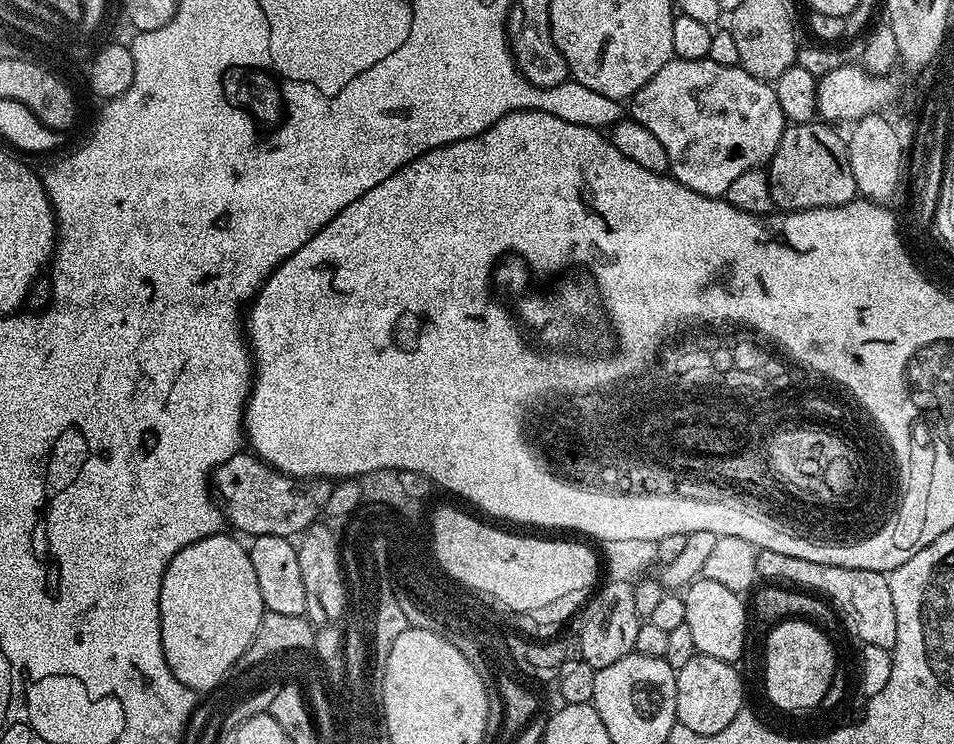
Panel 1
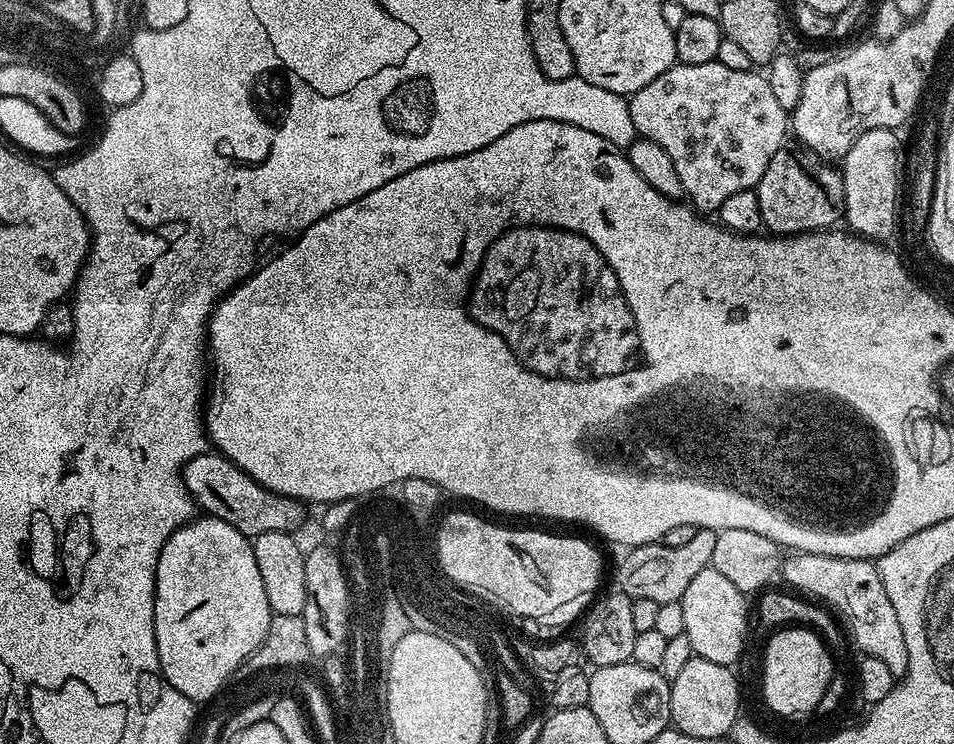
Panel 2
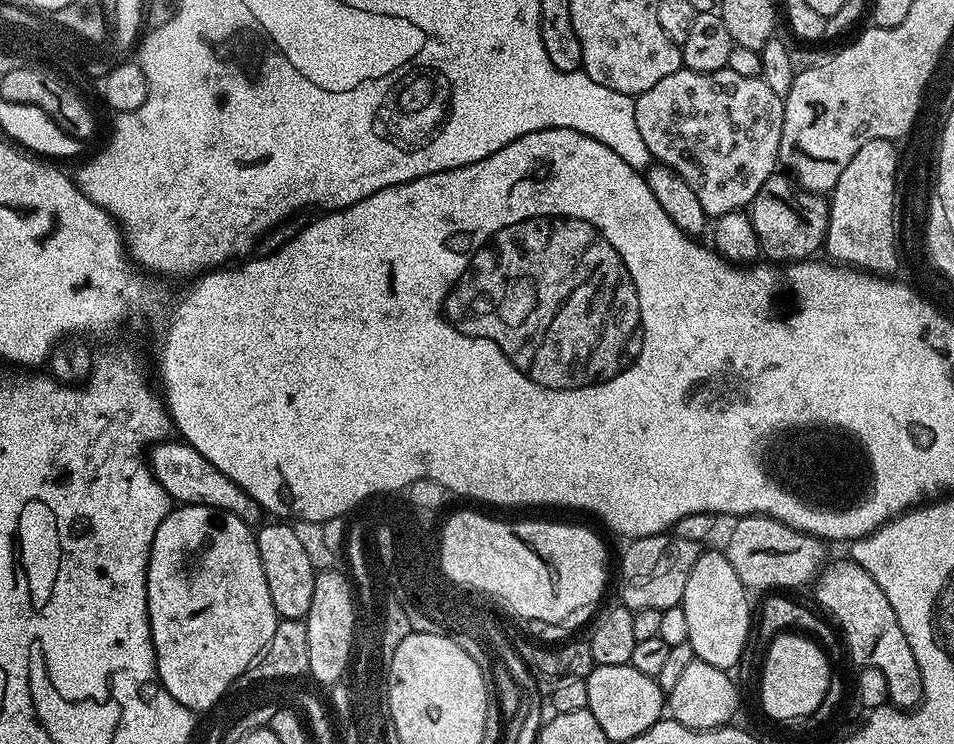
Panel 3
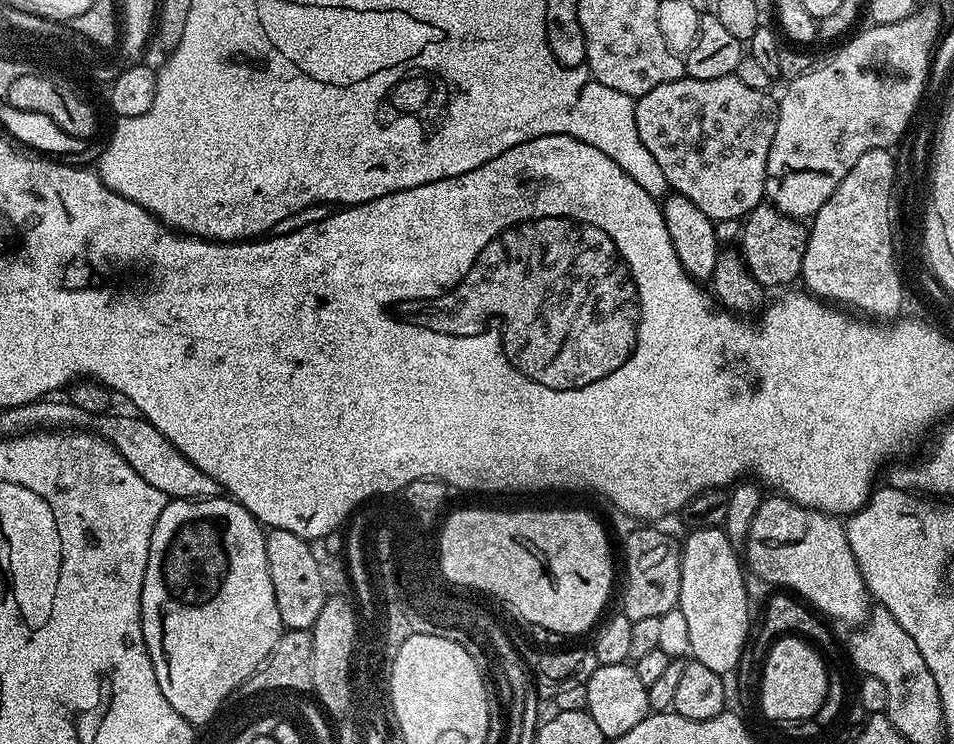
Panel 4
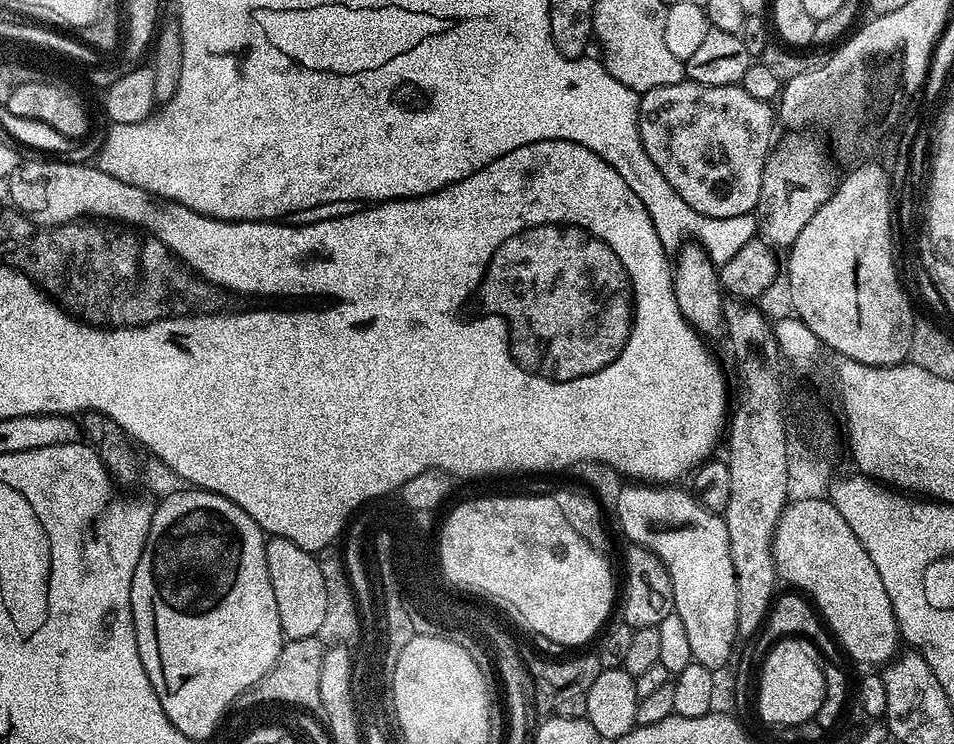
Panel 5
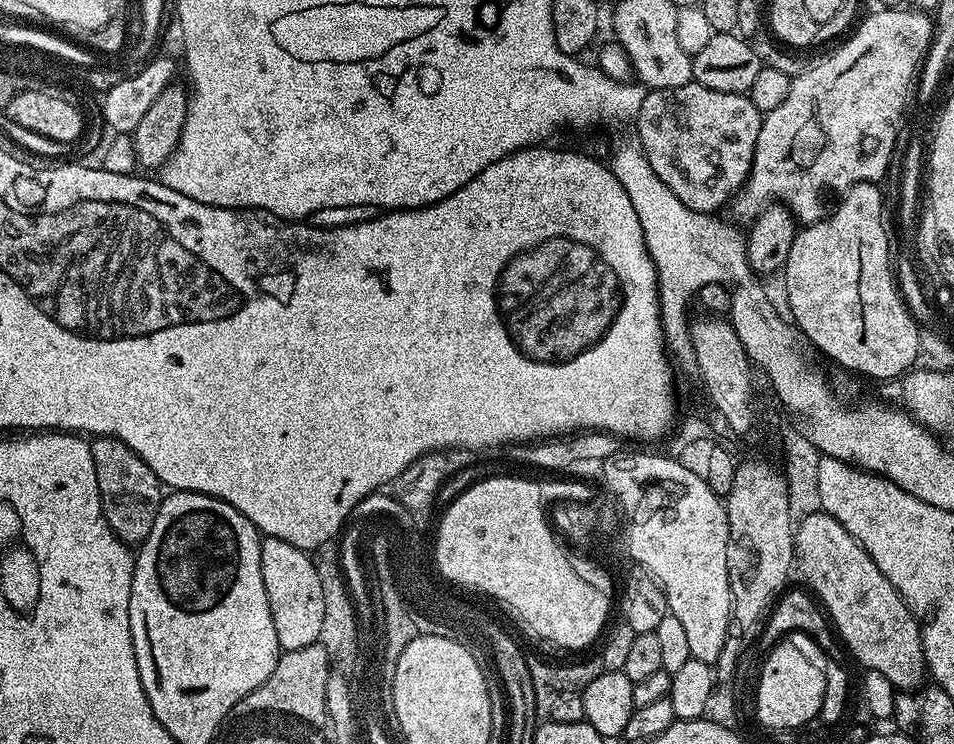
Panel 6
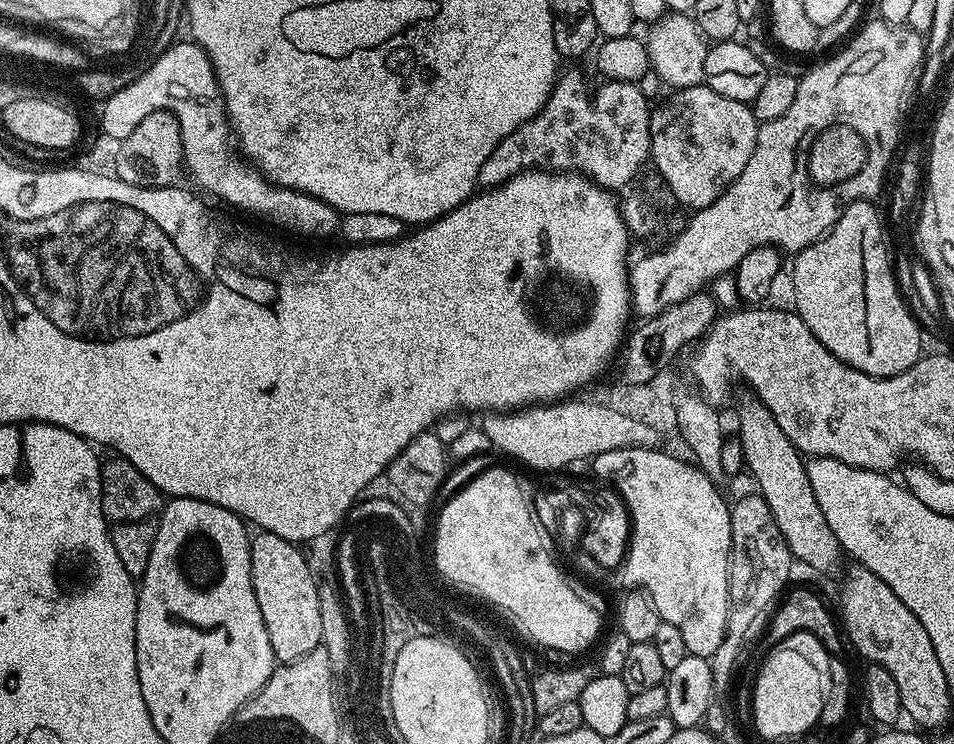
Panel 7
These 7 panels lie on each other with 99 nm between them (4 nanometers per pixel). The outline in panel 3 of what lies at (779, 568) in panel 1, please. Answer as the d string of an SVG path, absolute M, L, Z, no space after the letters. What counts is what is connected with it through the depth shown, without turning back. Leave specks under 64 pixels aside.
M851 558L836 560L831 564L832 561L814 581L816 600L833 621L836 619L840 623L844 631L844 644L853 662L860 668L879 670L886 677L891 707L905 710L919 708L920 701L924 699L922 670L918 670L914 650L910 650L910 642L906 642L906 634L902 634L902 626L898 626L894 606L890 606L886 594L882 594L882 586L878 586L868 571Z

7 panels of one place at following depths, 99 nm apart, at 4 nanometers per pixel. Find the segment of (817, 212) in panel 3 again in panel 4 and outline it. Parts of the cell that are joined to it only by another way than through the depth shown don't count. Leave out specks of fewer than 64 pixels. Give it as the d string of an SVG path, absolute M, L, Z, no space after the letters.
M762 202L753 212L748 213L743 221L738 237L738 251L744 258L748 273L772 290L779 284L788 284L800 280L802 258L808 245L808 228L797 217L779 212L772 204Z

